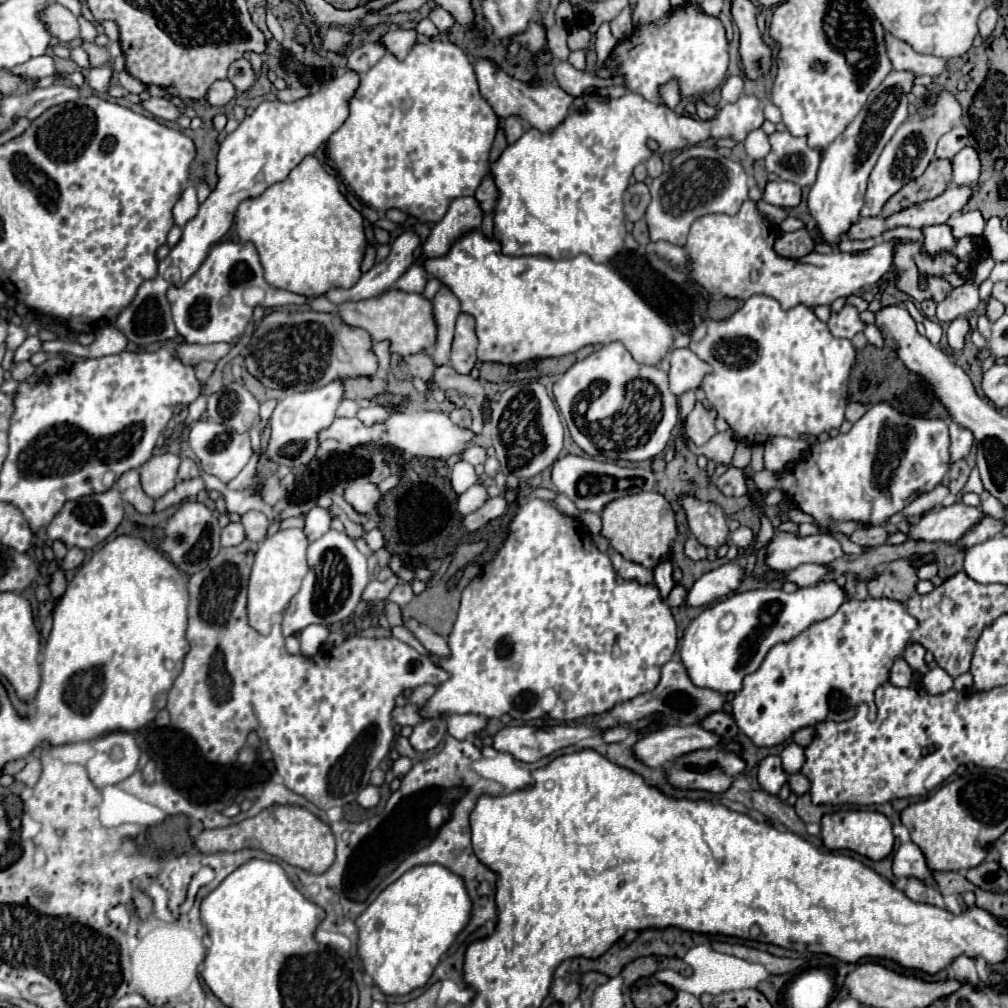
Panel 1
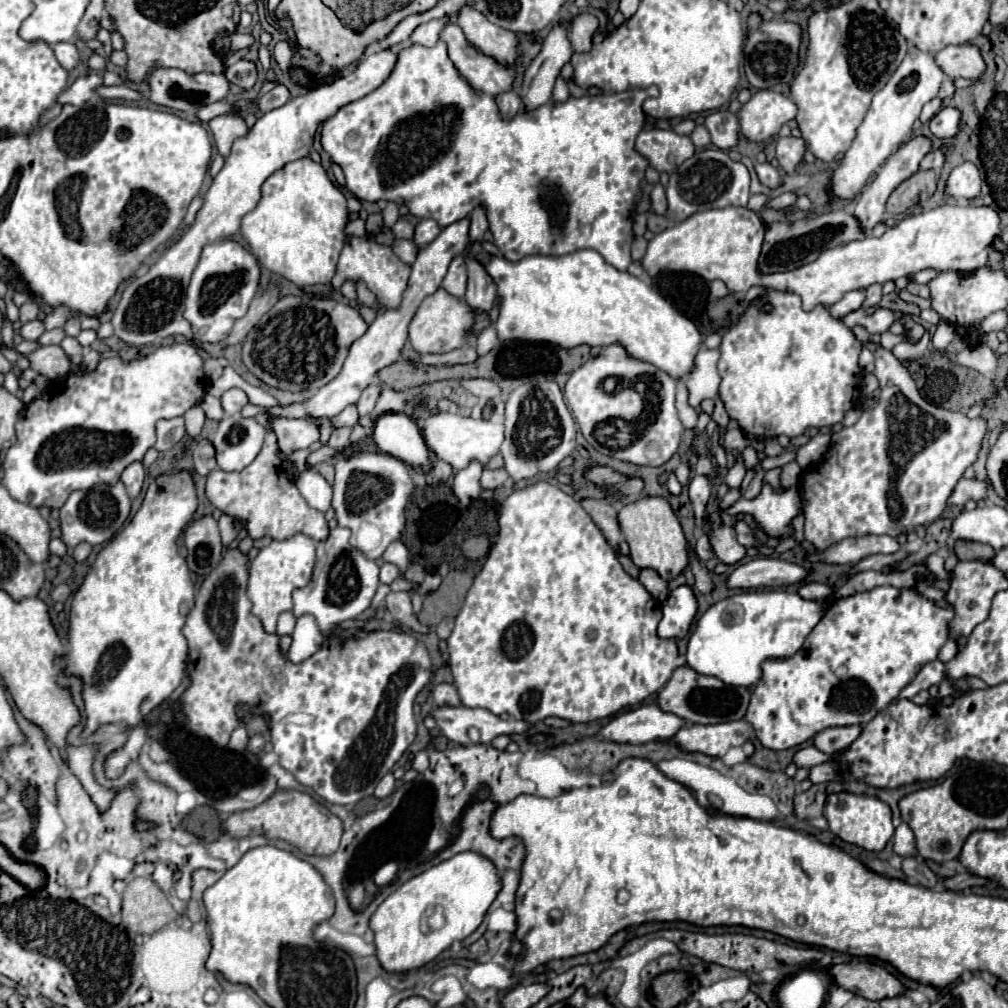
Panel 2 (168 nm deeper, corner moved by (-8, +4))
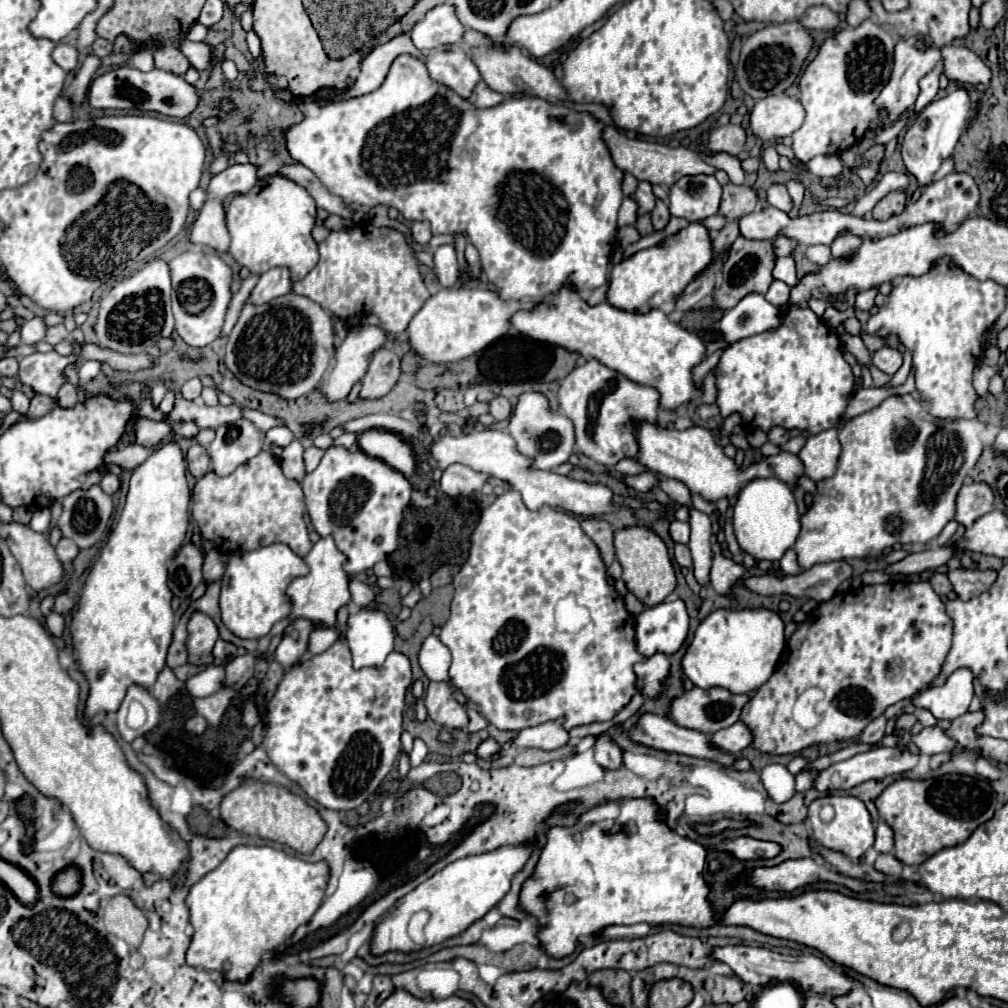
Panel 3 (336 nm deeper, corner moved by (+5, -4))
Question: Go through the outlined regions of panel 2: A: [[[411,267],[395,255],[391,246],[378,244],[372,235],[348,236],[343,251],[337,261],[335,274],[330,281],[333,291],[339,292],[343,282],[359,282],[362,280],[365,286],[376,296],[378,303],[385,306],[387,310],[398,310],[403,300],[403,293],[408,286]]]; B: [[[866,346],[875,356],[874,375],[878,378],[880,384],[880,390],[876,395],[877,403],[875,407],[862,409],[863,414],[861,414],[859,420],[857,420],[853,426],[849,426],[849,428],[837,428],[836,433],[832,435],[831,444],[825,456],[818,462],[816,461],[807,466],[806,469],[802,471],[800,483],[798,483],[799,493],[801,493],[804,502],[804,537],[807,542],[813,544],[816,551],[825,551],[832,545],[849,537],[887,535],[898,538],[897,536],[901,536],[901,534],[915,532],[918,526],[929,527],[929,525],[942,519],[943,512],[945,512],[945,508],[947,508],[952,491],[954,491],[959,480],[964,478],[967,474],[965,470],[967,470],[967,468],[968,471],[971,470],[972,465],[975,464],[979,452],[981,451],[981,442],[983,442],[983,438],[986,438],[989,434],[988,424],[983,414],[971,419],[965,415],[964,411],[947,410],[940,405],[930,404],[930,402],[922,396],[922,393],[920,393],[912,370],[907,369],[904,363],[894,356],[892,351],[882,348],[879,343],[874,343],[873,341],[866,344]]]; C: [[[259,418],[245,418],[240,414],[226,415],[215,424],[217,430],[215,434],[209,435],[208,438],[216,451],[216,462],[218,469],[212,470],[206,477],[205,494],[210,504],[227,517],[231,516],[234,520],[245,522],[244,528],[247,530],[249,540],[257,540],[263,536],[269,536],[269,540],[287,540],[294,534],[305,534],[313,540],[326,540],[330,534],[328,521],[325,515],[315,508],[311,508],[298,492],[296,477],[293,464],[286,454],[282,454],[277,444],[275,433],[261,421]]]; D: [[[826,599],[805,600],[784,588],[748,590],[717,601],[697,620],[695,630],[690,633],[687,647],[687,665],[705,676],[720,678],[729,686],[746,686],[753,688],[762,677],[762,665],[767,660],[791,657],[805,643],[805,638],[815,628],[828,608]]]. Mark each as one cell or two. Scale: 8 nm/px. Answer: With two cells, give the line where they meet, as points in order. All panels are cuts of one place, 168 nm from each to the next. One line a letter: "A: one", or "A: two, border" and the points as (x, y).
A: one
B: one
C: two, border (266, 426), (264, 440), (259, 451), (245, 467), (238, 471), (218, 469)
D: one

